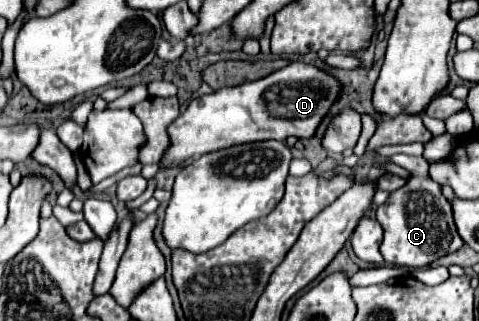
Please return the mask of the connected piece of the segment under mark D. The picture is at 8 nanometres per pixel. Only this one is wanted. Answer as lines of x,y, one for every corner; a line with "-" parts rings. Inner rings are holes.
292,62
274,74
234,88
222,88
192,100
184,114
170,124
170,148
160,160
162,168
172,168
188,158
258,140
286,140
288,136
312,138
330,108
340,100
342,84
324,68

